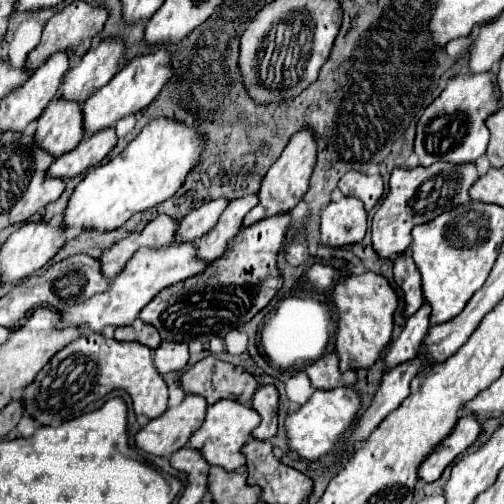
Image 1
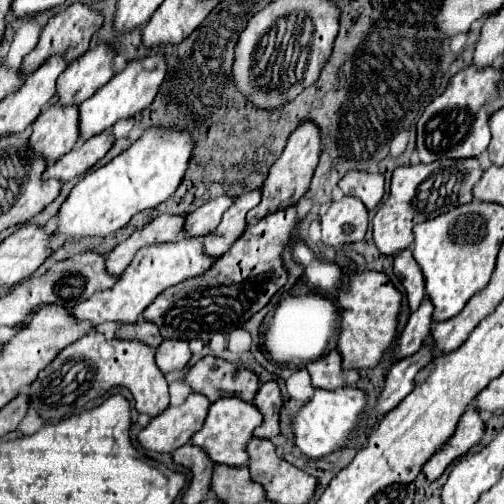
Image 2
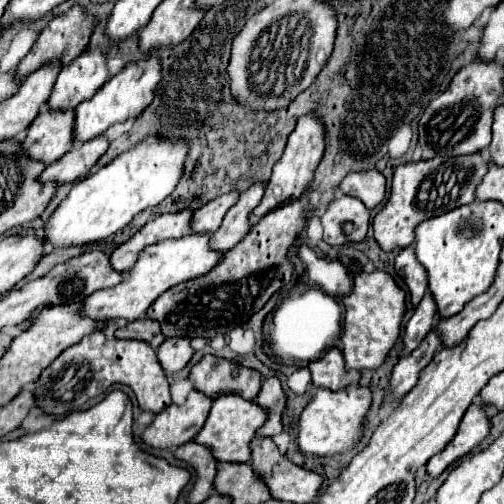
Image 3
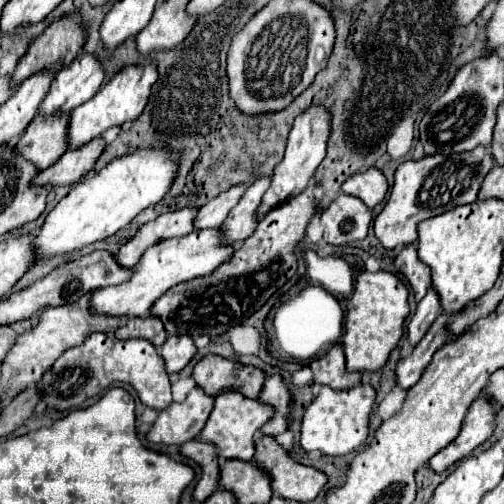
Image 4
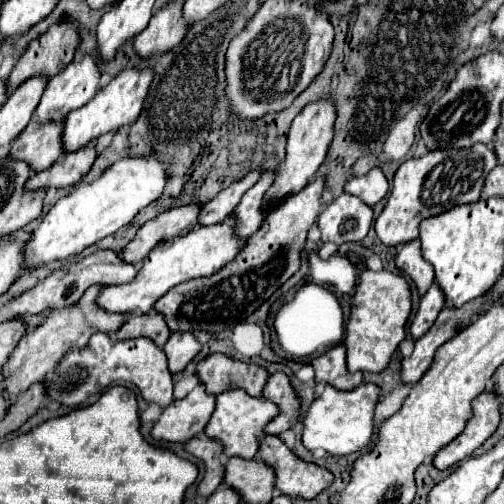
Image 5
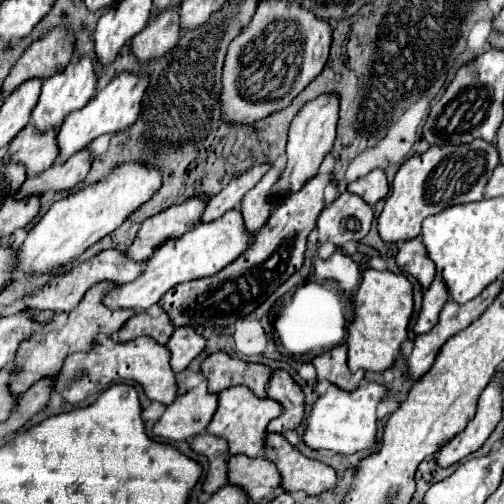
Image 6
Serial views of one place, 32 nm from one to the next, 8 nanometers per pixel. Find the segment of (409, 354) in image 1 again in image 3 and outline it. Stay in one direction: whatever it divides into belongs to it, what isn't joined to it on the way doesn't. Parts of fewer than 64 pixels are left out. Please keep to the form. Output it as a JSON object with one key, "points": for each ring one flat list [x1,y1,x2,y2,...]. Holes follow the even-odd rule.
{"points":[[426,294,418,304,418,308,414,310,410,322,406,324,406,330,402,336,402,344,406,352,414,352,420,346,420,342,432,330,434,320,436,320,436,306,432,304,432,296]]}

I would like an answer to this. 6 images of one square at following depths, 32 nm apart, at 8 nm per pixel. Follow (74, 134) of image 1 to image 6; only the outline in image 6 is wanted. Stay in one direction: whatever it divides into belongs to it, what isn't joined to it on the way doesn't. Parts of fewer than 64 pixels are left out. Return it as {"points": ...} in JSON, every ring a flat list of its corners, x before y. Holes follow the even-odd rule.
{"points":[[28,124,20,134,10,142,8,154,4,162,22,162,26,164,28,176,36,176,50,168,58,158,58,144,56,144,56,128,48,132,38,132,32,124]]}

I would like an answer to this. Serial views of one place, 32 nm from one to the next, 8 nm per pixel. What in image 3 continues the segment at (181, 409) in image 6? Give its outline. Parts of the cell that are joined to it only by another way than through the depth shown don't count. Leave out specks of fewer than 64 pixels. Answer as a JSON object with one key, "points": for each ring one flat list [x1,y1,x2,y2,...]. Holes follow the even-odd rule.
{"points":[[192,390,182,406,170,404,164,412,160,412,140,438,144,444,158,450,178,448,190,442,196,432,200,432,210,406,212,400,208,400,208,396]]}

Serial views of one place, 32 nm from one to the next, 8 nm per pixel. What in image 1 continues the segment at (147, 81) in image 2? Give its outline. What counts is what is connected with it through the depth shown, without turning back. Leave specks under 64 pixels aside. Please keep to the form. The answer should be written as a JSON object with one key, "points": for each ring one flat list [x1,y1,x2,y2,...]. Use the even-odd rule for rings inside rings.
{"points":[[160,48,156,52,148,52,142,56,136,56,132,60,126,62,126,66,102,88,98,88,84,104,84,130,86,136,92,136,94,132,100,132,104,128,114,126,120,118,140,112,144,108,148,108,156,96,160,94,160,90,172,80,174,72,170,66,170,52,166,48]]}

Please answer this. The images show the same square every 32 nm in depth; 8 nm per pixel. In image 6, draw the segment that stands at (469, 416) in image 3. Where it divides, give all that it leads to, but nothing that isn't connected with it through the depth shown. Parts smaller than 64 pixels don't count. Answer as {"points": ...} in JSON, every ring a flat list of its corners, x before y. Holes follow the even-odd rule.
{"points":[[500,374,492,378,486,390,480,394,476,404,476,416,468,422,468,426,450,440,450,448,442,448,436,456,436,464,440,468,448,468,468,454,476,452,484,440,494,432,496,424,502,418,502,392,500,392]]}

